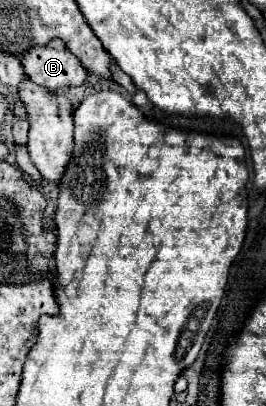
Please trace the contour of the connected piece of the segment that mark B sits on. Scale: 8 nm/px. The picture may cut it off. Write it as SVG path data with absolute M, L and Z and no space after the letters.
M58 40L48 46L34 46L22 56L22 66L34 84L50 92L82 86L86 80L86 70L78 58L74 58L74 54L66 50L64 42Z

